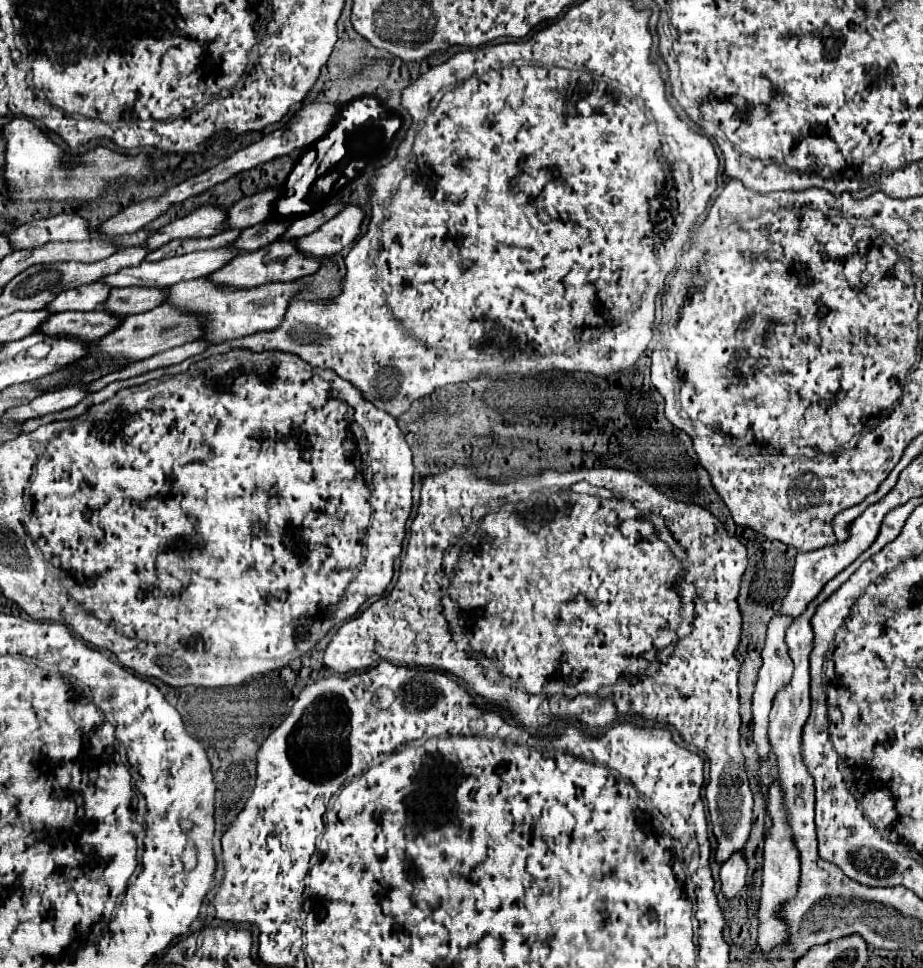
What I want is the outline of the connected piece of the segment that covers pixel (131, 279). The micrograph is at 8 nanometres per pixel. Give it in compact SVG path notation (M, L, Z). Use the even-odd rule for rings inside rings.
M222 247L222 249L214 249L214 251L196 251L196 253L188 253L188 255L180 255L180 257L170 257L170 259L162 259L158 263L148 263L142 261L138 267L126 267L114 275L106 275L102 277L100 283L106 283L110 287L170 287L174 283L186 281L186 279L198 279L204 277L216 269L220 269L222 265L226 265L232 257L236 257L238 251Z

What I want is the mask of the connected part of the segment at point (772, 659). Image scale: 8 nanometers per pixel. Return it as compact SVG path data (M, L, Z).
M774 615L768 623L768 637L766 637L766 645L764 645L764 651L762 651L762 659L764 659L764 665L762 669L758 671L758 681L756 681L756 691L754 691L754 697L752 697L752 715L754 715L754 723L752 723L752 731L754 731L754 741L758 745L758 755L760 755L760 785L762 785L762 791L766 795L768 791L768 783L770 783L770 777L768 777L768 767L766 767L766 755L768 755L768 713L770 713L770 705L772 705L772 699L774 695L778 693L778 689L784 687L784 683L790 679L792 675L792 663L790 663L790 657L788 657L788 649L786 649L786 643L784 643L784 631L786 627L792 623L790 621L792 617L790 615Z

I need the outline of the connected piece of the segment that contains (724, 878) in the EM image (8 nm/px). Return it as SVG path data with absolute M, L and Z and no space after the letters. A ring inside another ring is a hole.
M742 849L736 851L726 863L722 863L720 881L726 897L734 897L740 893L740 889L746 885L746 871L748 871L748 861Z

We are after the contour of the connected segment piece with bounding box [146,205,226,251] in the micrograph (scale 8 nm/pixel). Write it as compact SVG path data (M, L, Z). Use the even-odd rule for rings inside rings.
M204 205L196 211L192 211L190 215L186 215L184 219L178 219L178 221L172 221L168 223L166 227L162 227L160 231L152 233L148 239L146 239L146 247L150 251L174 241L174 239L198 239L198 237L210 237L210 235L216 235L220 233L224 227L222 227L222 221L226 219L226 211L220 211L212 205Z

